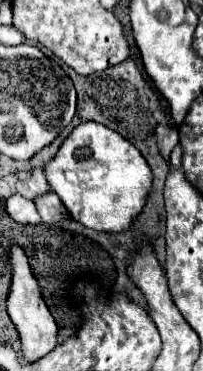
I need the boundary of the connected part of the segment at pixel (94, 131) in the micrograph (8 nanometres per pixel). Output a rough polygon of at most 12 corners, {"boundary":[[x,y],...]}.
{"boundary":[[76,126],[44,174],[72,218],[130,230],[152,190],[140,150]]}

